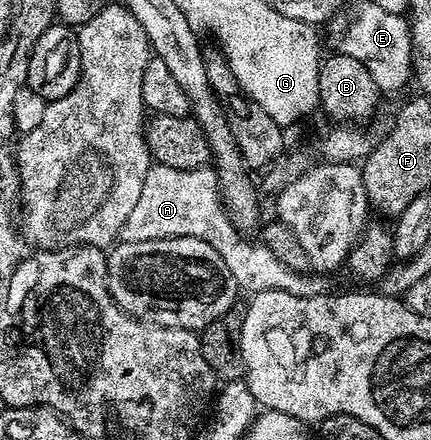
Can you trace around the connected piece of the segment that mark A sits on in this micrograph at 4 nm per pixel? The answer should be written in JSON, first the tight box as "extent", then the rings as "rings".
{"extent":[119,164,327,296],"rings":[[[156,164],[150,165],[149,171],[147,172],[147,180],[143,180],[143,192],[139,192],[139,204],[135,204],[135,209],[131,211],[131,216],[127,216],[127,224],[123,224],[121,233],[119,235],[120,241],[122,242],[146,242],[152,238],[198,238],[203,240],[207,244],[211,244],[211,248],[215,248],[215,252],[219,252],[219,256],[223,260],[223,264],[228,268],[230,276],[233,281],[237,283],[238,287],[242,291],[249,290],[253,294],[258,294],[264,290],[286,290],[291,292],[295,296],[319,296],[320,294],[326,293],[327,286],[320,273],[310,272],[307,274],[300,274],[287,268],[285,264],[282,264],[280,260],[275,260],[275,252],[271,252],[269,247],[264,244],[256,244],[252,246],[249,242],[244,242],[242,231],[237,229],[237,225],[234,224],[229,218],[228,212],[225,210],[225,203],[221,200],[221,189],[217,187],[217,172],[216,169],[210,168],[208,165],[201,166],[198,170],[184,170],[183,168],[167,168],[166,166],[158,166]]]}

